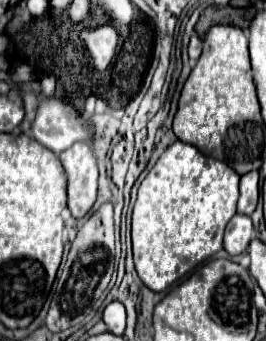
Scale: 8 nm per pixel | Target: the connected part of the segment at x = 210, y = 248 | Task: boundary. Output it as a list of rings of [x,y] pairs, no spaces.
[[[176,141],[172,143],[144,181],[138,187],[138,199],[132,212],[132,252],[136,273],[140,281],[152,291],[164,291],[174,281],[196,269],[204,259],[212,257],[222,249],[222,235],[226,223],[236,215],[240,175],[234,173],[226,163],[212,157],[204,157],[194,145]]]

